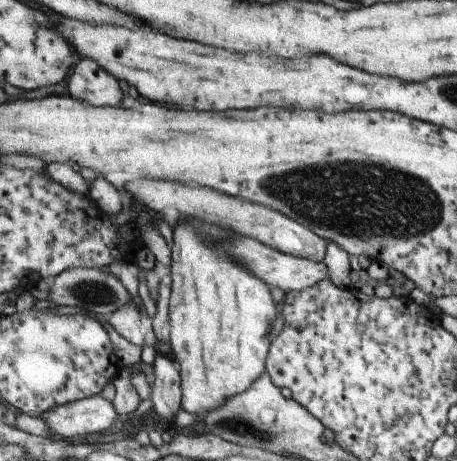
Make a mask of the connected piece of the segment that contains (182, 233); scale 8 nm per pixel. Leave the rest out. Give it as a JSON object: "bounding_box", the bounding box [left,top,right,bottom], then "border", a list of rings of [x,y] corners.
{"bounding_box":[164,219,279,430],"border":[[[177,219],[175,225],[171,227],[169,325],[164,328],[164,337],[179,366],[180,407],[201,417],[190,430],[203,430],[202,417],[209,410],[223,399],[241,393],[265,373],[267,334],[279,310],[272,302],[271,287],[251,277],[223,255],[215,255],[205,239],[199,237],[199,233],[205,233],[209,235],[207,241],[217,241],[225,237],[225,233],[213,225],[197,223],[195,219],[185,223]]]}

